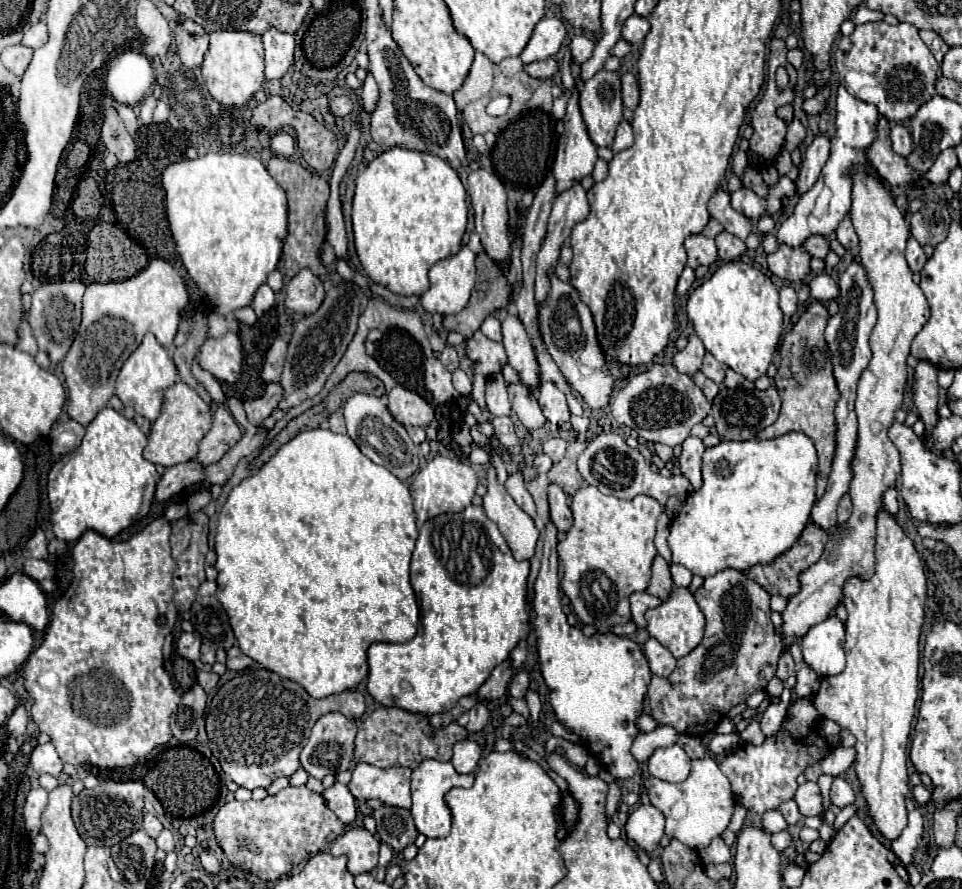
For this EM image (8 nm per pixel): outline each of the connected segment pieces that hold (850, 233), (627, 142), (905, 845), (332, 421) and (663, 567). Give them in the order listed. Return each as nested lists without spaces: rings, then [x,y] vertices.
[[[845,216],[843,222],[839,224],[839,228],[837,228],[837,240],[839,240],[841,246],[845,246],[847,250],[851,250],[851,248],[855,248],[855,246],[859,244],[859,238],[857,238],[857,234],[855,234],[855,230],[853,230],[853,224],[851,224],[851,218],[849,218],[849,216]]]
[[[623,120],[619,124],[619,128],[617,128],[617,136],[615,136],[615,142],[613,142],[611,150],[621,152],[621,150],[629,148],[631,144],[633,144],[633,128],[631,128],[631,124],[627,120]]]
[[[911,810],[911,812],[909,812],[909,818],[907,818],[907,828],[905,828],[903,834],[901,834],[897,840],[893,840],[893,844],[891,844],[891,850],[899,856],[899,860],[901,860],[905,866],[911,864],[913,852],[915,852],[921,836],[923,836],[923,818],[921,818],[921,812],[919,812],[919,810]]]
[[[335,410],[329,420],[327,420],[327,428],[331,432],[337,432],[337,434],[343,434],[345,432],[345,420],[343,420],[343,412],[341,410]]]
[[[659,554],[653,560],[651,572],[653,572],[653,578],[651,578],[647,592],[661,598],[661,600],[669,598],[669,594],[673,592],[673,580],[671,580],[671,574],[669,574],[669,564]]]

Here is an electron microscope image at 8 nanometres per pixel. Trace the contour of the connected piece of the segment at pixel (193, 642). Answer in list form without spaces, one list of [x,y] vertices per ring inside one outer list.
[[[181,634],[177,640],[177,652],[191,662],[199,660],[199,640],[193,634]]]

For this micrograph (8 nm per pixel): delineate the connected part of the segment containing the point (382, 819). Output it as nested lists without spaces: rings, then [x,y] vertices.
[[[381,806],[373,812],[377,822],[377,834],[381,842],[389,844],[393,850],[401,852],[405,846],[413,844],[417,838],[417,828],[413,824],[411,812],[395,806]]]

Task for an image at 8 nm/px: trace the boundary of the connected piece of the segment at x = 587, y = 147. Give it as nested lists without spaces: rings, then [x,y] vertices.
[[[575,90],[567,104],[565,132],[559,138],[557,156],[553,164],[553,176],[557,178],[557,194],[569,190],[569,186],[589,176],[593,172],[595,162],[597,162],[597,146],[591,142],[587,134]]]

